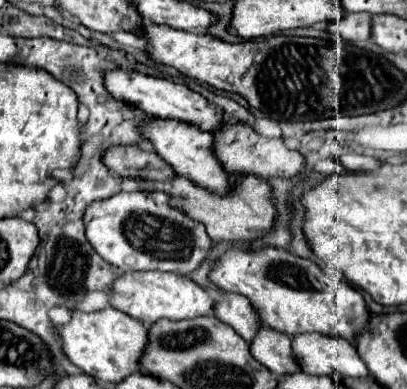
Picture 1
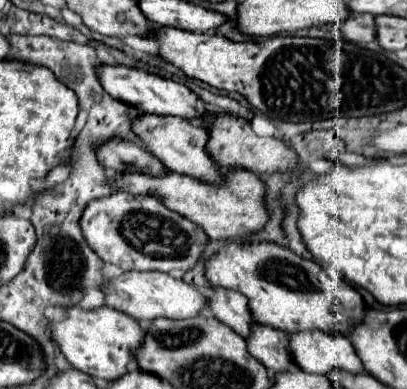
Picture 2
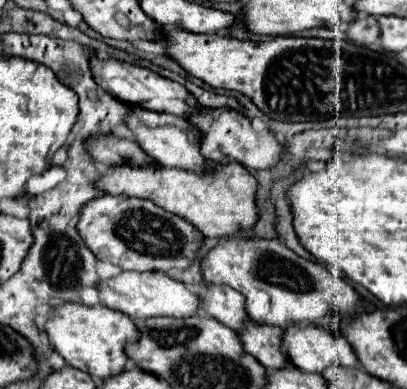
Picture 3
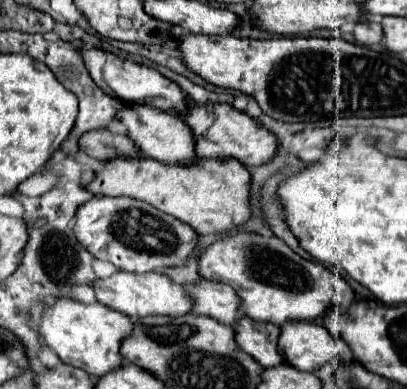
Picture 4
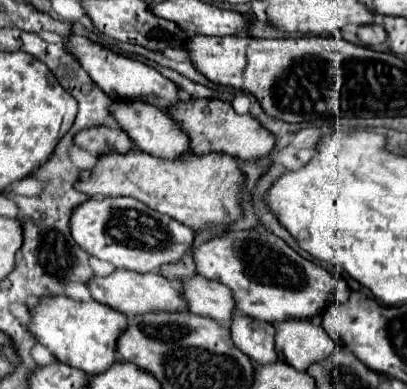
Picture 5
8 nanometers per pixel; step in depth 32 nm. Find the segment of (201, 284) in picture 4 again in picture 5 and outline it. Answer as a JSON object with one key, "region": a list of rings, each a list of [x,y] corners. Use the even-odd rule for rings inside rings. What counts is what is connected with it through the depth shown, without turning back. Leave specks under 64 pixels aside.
{"region":[[[190,276],[190,278],[180,278],[184,300],[188,300],[188,310],[200,316],[208,316],[218,320],[222,326],[226,326],[232,318],[232,292],[220,284],[206,280],[204,276]]]}

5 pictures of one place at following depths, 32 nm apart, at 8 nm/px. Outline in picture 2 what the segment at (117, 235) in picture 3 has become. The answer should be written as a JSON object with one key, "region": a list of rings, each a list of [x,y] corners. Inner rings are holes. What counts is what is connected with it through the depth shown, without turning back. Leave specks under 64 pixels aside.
{"region":[[[116,192],[92,200],[82,212],[80,228],[84,240],[98,256],[122,270],[186,272],[194,268],[208,242],[208,236],[200,226],[168,210],[158,198],[134,196],[128,192]]]}

